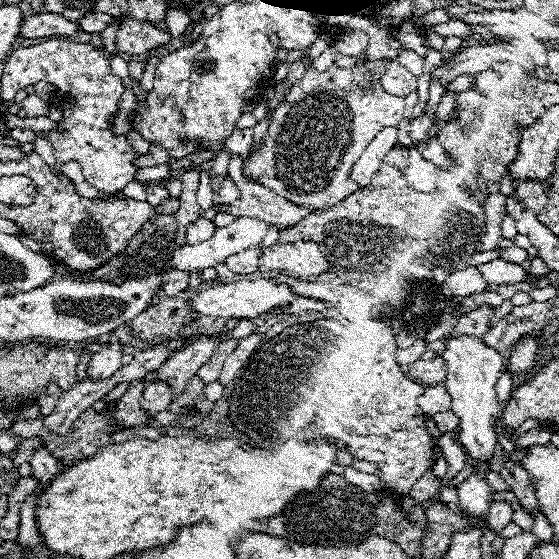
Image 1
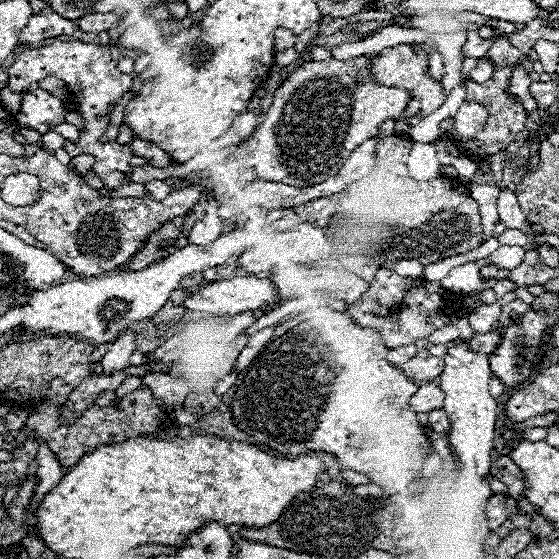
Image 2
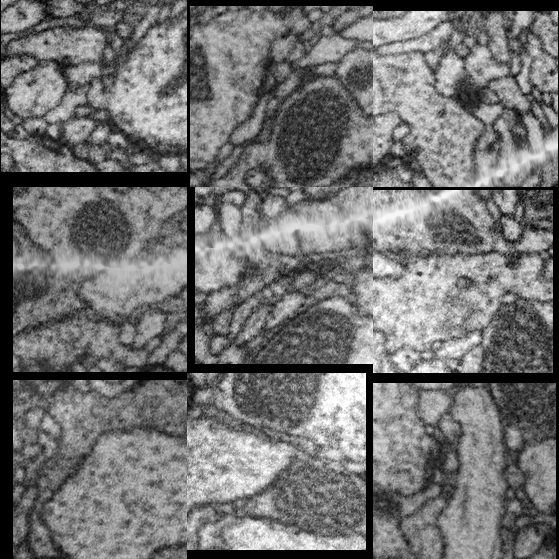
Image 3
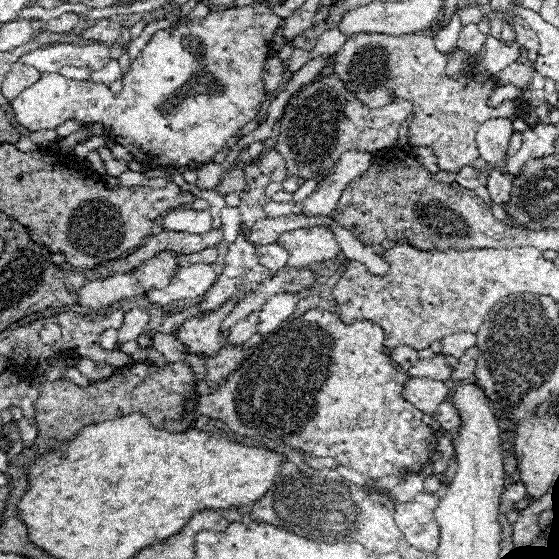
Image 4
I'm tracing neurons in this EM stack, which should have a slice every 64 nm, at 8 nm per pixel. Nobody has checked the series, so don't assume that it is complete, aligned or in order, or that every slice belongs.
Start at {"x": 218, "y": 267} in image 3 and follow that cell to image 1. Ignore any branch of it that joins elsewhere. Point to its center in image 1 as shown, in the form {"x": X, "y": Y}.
{"x": 245, "y": 299}

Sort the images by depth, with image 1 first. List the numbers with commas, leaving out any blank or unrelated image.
1, 2, 3, 4

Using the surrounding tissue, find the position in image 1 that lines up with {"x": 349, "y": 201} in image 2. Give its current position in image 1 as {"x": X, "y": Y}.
{"x": 348, "y": 213}

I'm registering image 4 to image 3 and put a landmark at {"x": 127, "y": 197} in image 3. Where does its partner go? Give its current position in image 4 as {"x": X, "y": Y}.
{"x": 122, "y": 196}

